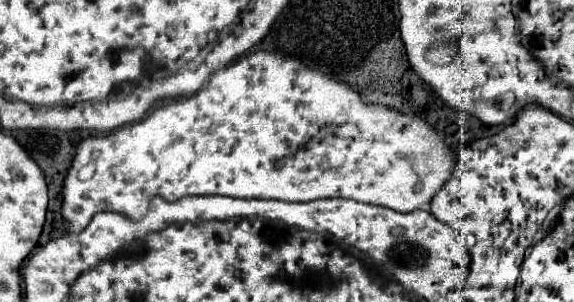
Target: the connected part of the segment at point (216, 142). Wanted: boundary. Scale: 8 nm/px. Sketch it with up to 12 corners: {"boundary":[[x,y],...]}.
{"boundary":[[257,50],[83,138],[65,232],[151,198],[429,208],[421,116]]}

